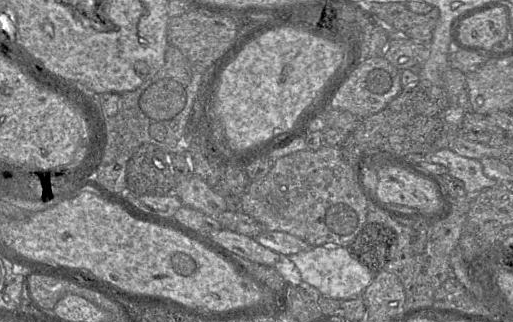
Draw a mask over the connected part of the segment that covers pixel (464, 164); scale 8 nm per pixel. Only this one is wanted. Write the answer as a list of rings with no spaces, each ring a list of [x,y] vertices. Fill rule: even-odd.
[[[449,148],[430,150],[424,160],[446,167],[452,177],[462,181],[468,195],[477,195],[482,189],[497,185],[495,179],[484,174],[480,160],[463,157]]]

